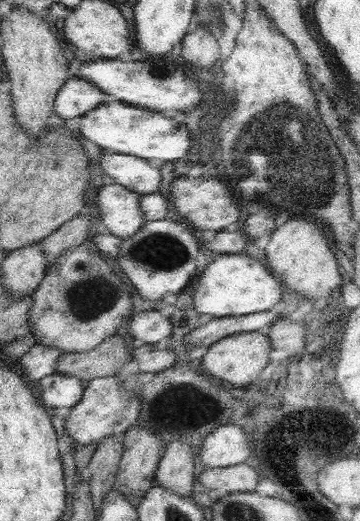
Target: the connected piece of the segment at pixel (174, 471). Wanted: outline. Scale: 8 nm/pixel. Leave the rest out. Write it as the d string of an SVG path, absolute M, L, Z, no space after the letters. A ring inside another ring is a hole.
M182 439L164 445L164 451L157 463L153 481L156 486L170 490L182 497L189 497L194 478L194 452Z

